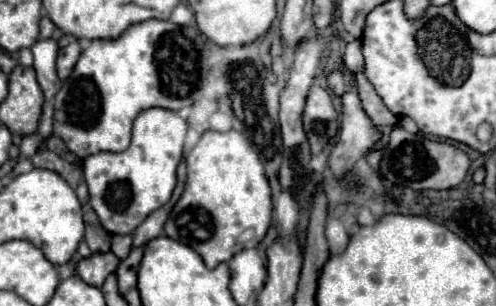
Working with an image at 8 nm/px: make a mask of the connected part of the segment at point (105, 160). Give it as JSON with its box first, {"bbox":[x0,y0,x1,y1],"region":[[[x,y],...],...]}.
{"bbox":[82,108,188,234],"region":[[[148,108],[134,120],[132,142],[124,152],[98,152],[84,158],[82,168],[90,192],[90,206],[110,234],[132,234],[150,212],[170,200],[186,130],[188,122],[178,112]]]}

